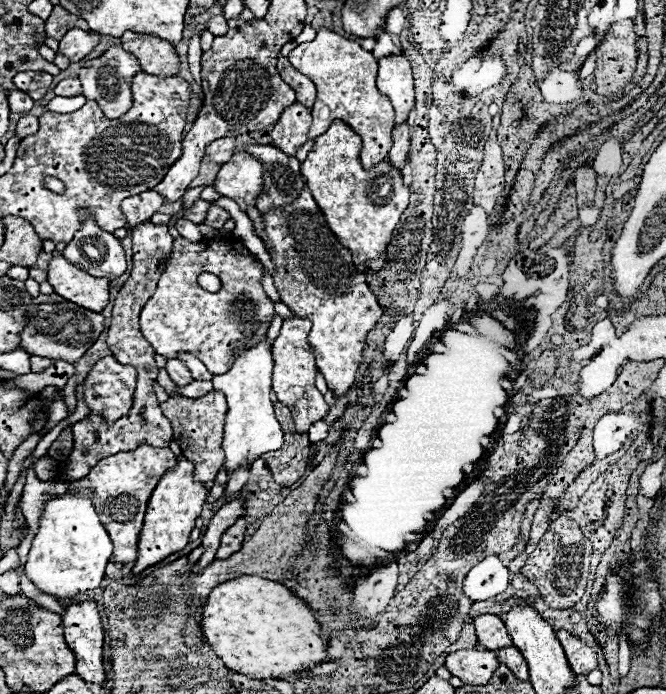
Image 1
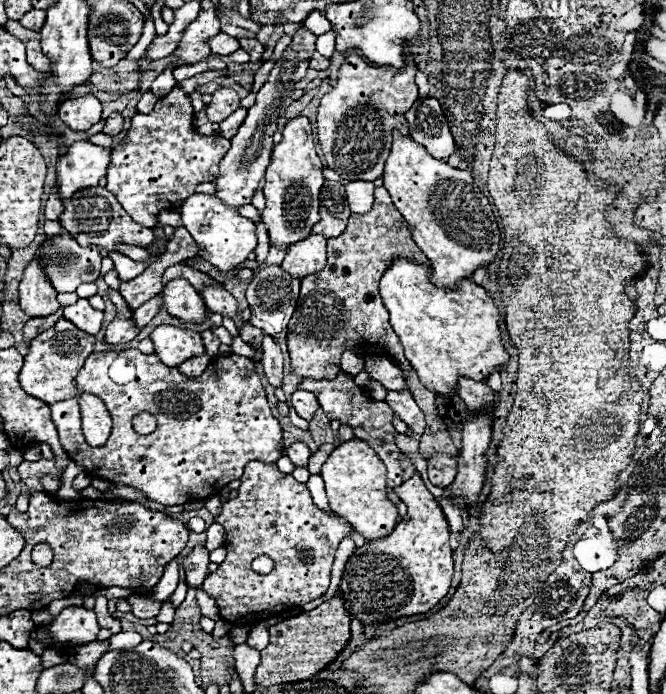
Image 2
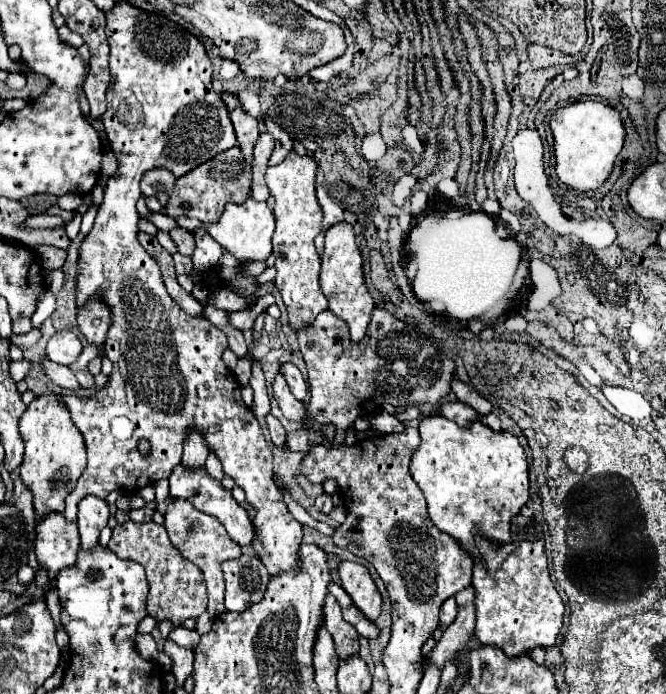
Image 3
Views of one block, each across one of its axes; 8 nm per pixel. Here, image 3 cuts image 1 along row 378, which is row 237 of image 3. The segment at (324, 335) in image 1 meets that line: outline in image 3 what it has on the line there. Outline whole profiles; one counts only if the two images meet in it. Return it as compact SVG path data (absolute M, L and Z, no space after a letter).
M340 222L334 224L332 228L326 230L326 246L322 252L322 272L320 272L320 286L324 296L328 298L330 310L342 318L348 324L350 330L350 340L360 342L366 334L372 310L374 310L374 300L364 284L364 272L362 272L362 256L354 240L354 230L350 224Z

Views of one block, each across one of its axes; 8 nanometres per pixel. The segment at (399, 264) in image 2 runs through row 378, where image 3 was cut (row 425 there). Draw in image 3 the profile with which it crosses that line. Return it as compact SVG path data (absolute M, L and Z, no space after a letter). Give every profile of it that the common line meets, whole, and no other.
M428 416L420 422L422 444L412 456L410 472L426 498L428 516L434 526L452 536L464 552L478 558L474 540L478 536L508 544L512 540L512 516L528 502L528 462L518 438L494 432L482 422L460 428L444 416Z

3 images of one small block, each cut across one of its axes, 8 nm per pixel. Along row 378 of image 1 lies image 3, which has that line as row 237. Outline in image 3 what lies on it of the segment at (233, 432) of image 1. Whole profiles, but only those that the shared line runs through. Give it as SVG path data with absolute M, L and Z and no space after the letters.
M248 198L244 204L228 204L222 218L216 224L208 226L208 234L232 256L244 262L266 260L272 254L272 232L274 232L274 214L266 202L256 202Z

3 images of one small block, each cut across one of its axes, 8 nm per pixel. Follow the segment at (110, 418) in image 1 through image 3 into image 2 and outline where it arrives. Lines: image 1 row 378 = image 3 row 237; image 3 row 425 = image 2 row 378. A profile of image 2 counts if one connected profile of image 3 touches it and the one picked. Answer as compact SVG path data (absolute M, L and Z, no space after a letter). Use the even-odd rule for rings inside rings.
M138 350L122 352L100 352L92 354L76 376L76 386L82 392L100 396L114 420L108 444L92 448L86 444L80 432L80 406L76 398L60 400L50 404L52 422L56 424L60 442L74 462L86 466L86 474L92 478L102 478L108 482L118 482L142 490L150 500L164 506L180 506L194 502L212 494L218 494L228 482L238 480L242 470L252 460L262 460L264 464L274 464L282 454L282 428L278 420L270 414L266 402L266 392L260 384L256 362L238 354L220 356L210 362L202 376L190 378L182 376L178 368L164 366L156 354L142 354ZM140 412L150 412L156 416L156 430L148 436L140 436L132 430L132 418Z

